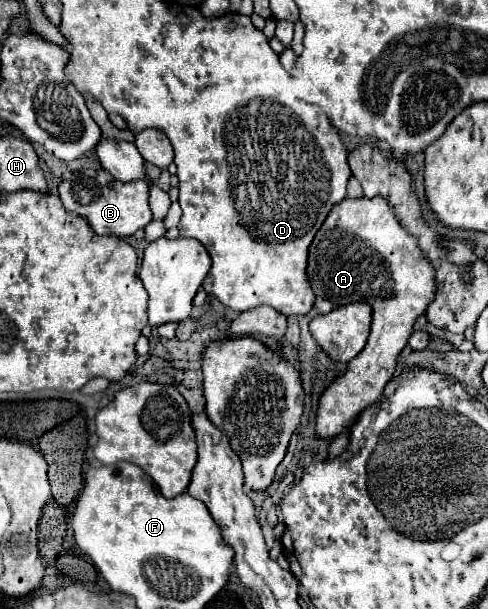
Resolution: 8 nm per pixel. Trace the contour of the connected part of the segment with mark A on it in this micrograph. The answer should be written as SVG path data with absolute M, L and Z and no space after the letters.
M345 197L341 203L337 203L327 219L323 221L321 229L317 231L311 247L309 247L309 263L307 263L307 279L311 283L311 289L317 297L329 299L335 305L345 305L353 301L365 301L373 307L373 327L371 335L367 339L367 345L363 351L347 363L347 369L343 375L335 377L331 385L323 391L317 405L315 415L315 435L317 439L323 439L331 443L337 435L343 431L349 431L349 427L355 423L355 419L371 407L381 395L389 379L393 377L397 357L401 349L407 345L409 335L413 333L415 319L425 313L427 305L431 303L435 289L433 289L433 267L427 265L425 257L421 255L417 247L417 239L407 235L403 227L399 225L395 213L381 197L361 197L361 199L349 199Z

